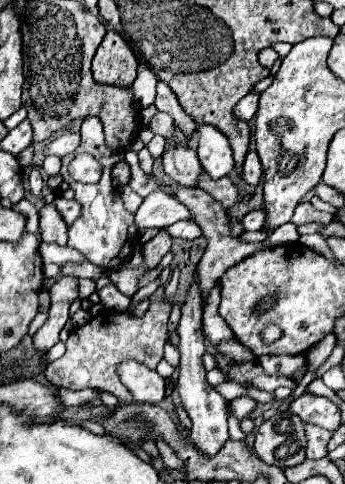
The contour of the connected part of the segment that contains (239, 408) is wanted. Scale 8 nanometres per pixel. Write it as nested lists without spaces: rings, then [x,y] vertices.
[[[236,398],[236,400],[232,400],[232,404],[230,404],[230,412],[238,418],[238,420],[242,420],[244,416],[248,416],[252,410],[254,410],[254,406],[256,406],[256,402],[252,400],[252,398]]]

